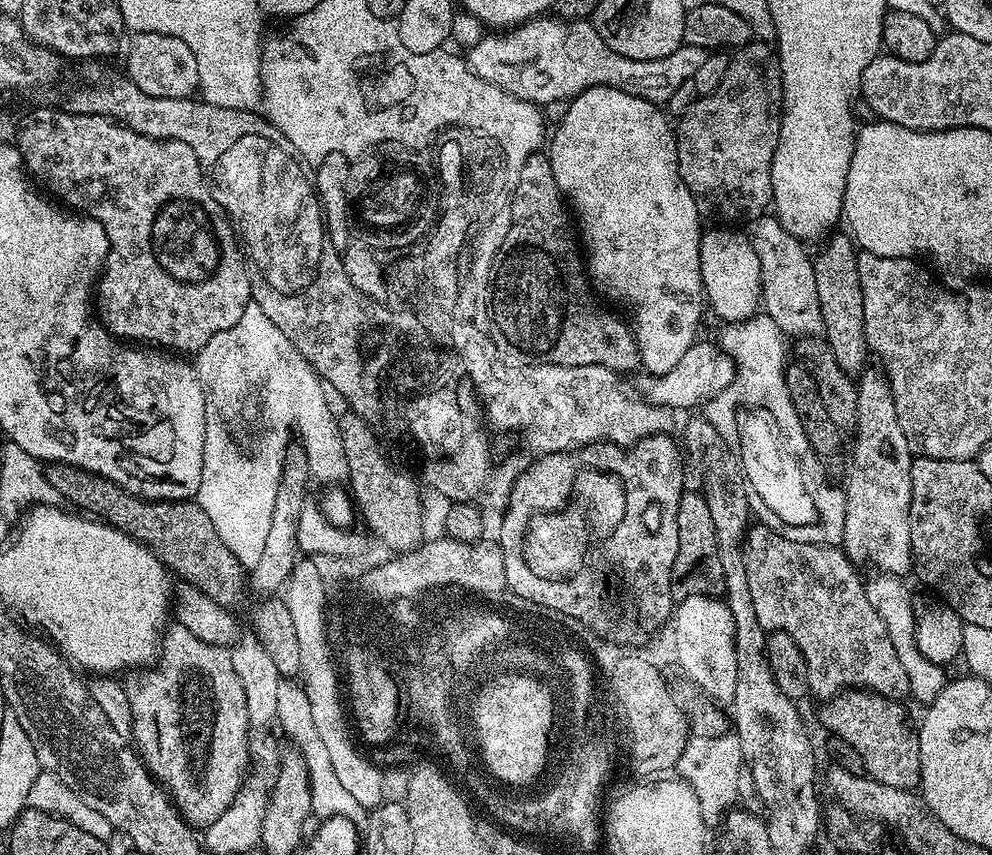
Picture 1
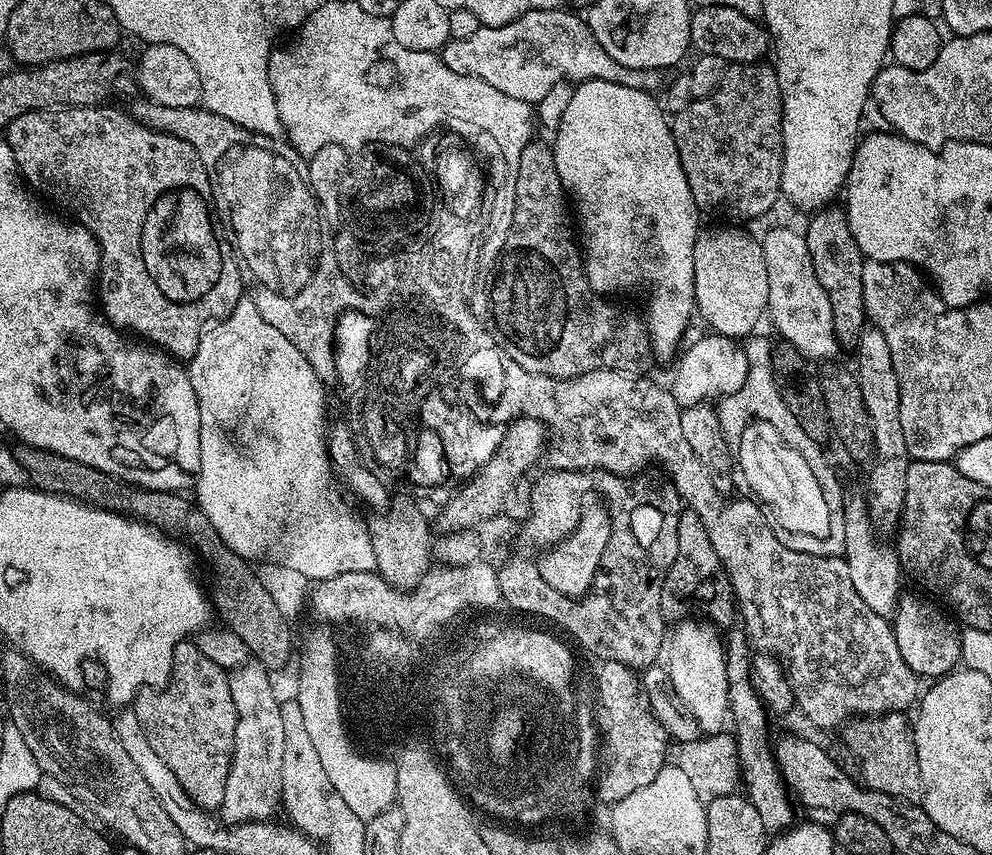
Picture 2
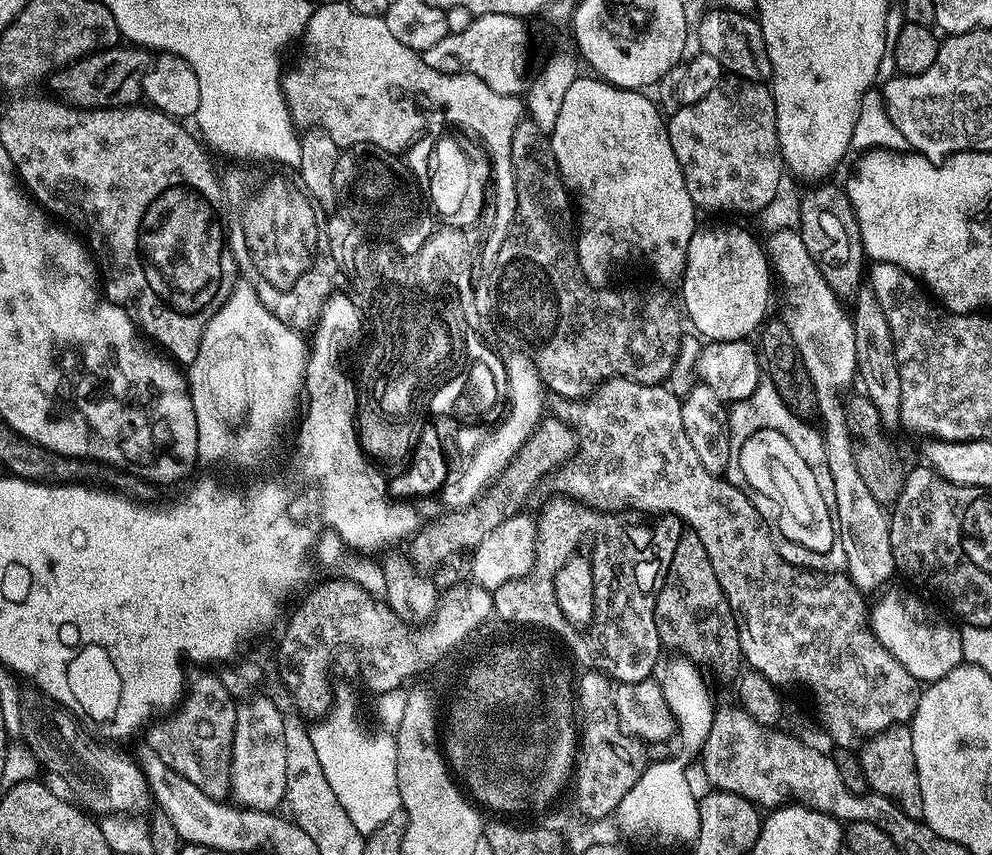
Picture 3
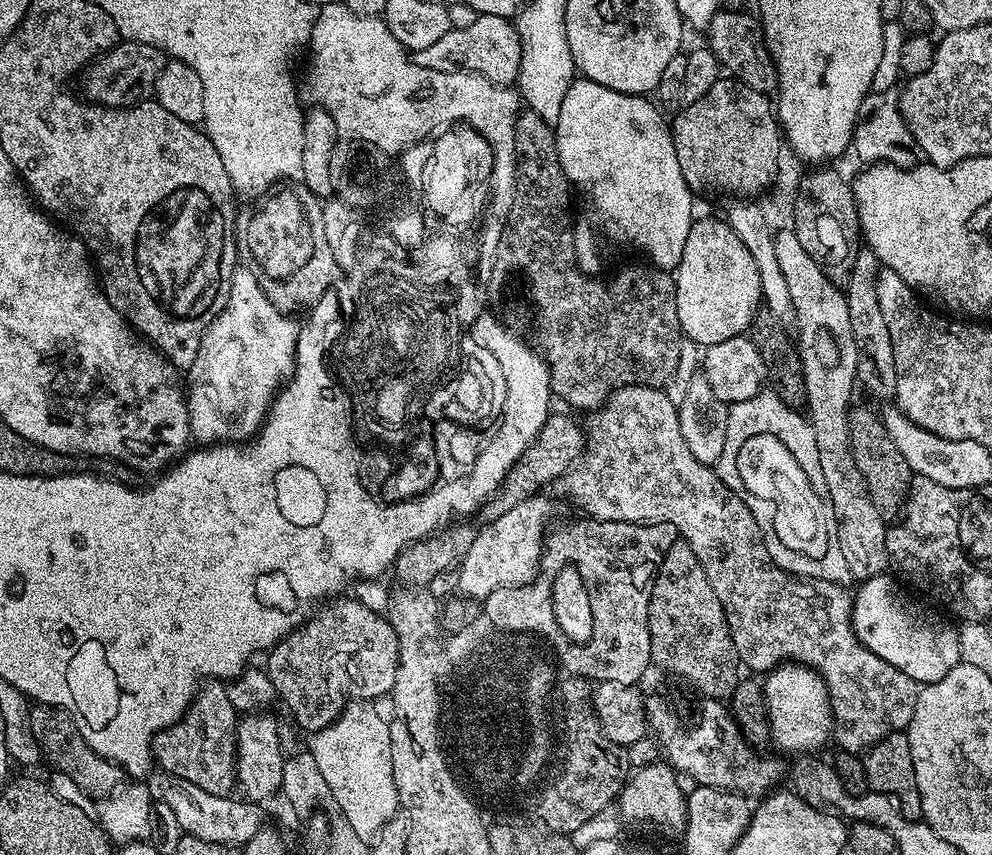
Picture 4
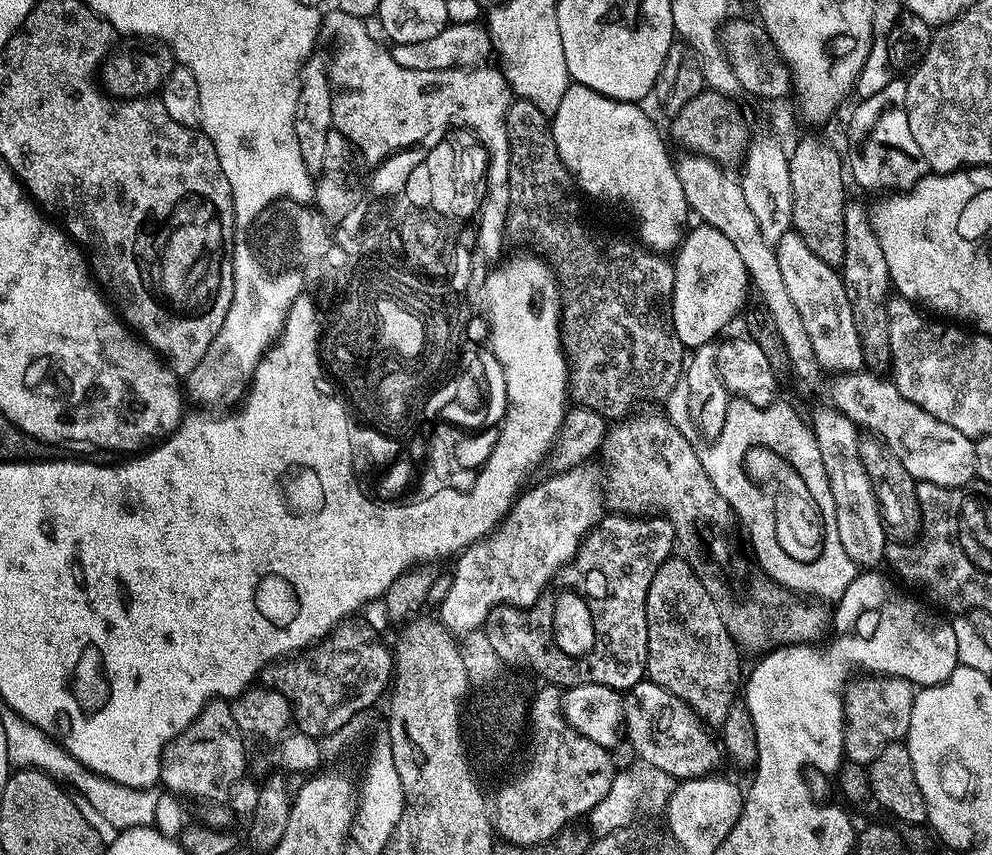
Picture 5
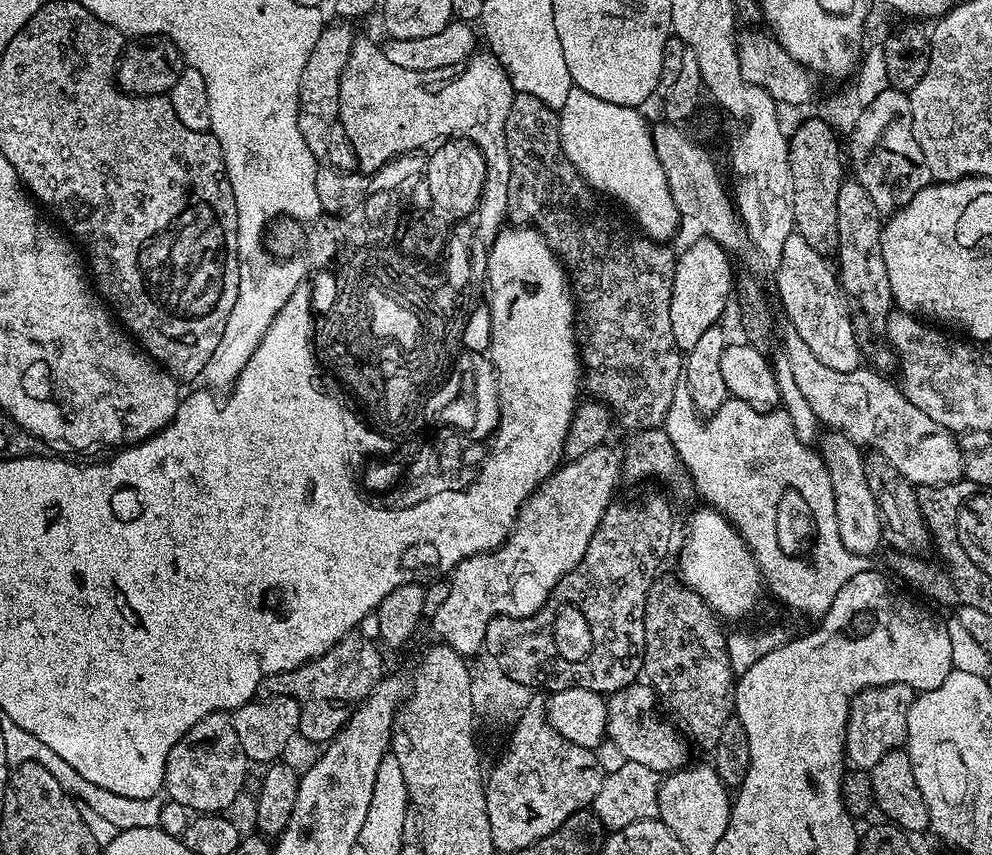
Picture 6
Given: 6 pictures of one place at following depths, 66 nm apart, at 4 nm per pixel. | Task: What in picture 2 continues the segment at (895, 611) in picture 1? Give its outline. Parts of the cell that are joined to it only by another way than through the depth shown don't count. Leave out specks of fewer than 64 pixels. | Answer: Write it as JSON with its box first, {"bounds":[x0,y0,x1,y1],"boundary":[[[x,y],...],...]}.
{"bounds":[842,495,902,618],"boundary":[[[849,495],[844,501],[844,543],[842,555],[850,566],[850,582],[854,582],[854,590],[858,590],[858,598],[874,610],[874,614],[885,618],[891,617],[900,601],[902,589],[900,580],[902,573],[900,562],[896,559],[895,551],[880,544],[881,537],[868,516],[868,502],[863,495]]]}

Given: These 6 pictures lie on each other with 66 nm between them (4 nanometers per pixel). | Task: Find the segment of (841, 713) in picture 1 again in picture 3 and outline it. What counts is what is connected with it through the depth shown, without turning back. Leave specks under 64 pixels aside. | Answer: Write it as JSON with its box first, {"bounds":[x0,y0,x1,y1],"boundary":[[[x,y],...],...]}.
{"bounds":[858,724,923,820],"boundary":[[[893,724],[884,732],[867,737],[859,745],[858,755],[862,762],[862,774],[866,774],[866,782],[871,791],[894,801],[910,818],[919,820],[923,817],[918,766],[914,762],[914,738],[908,724]]]}

